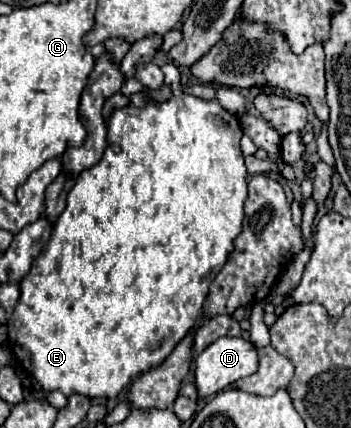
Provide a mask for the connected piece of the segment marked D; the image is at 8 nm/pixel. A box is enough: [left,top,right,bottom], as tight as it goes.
[195,337,257,397]

